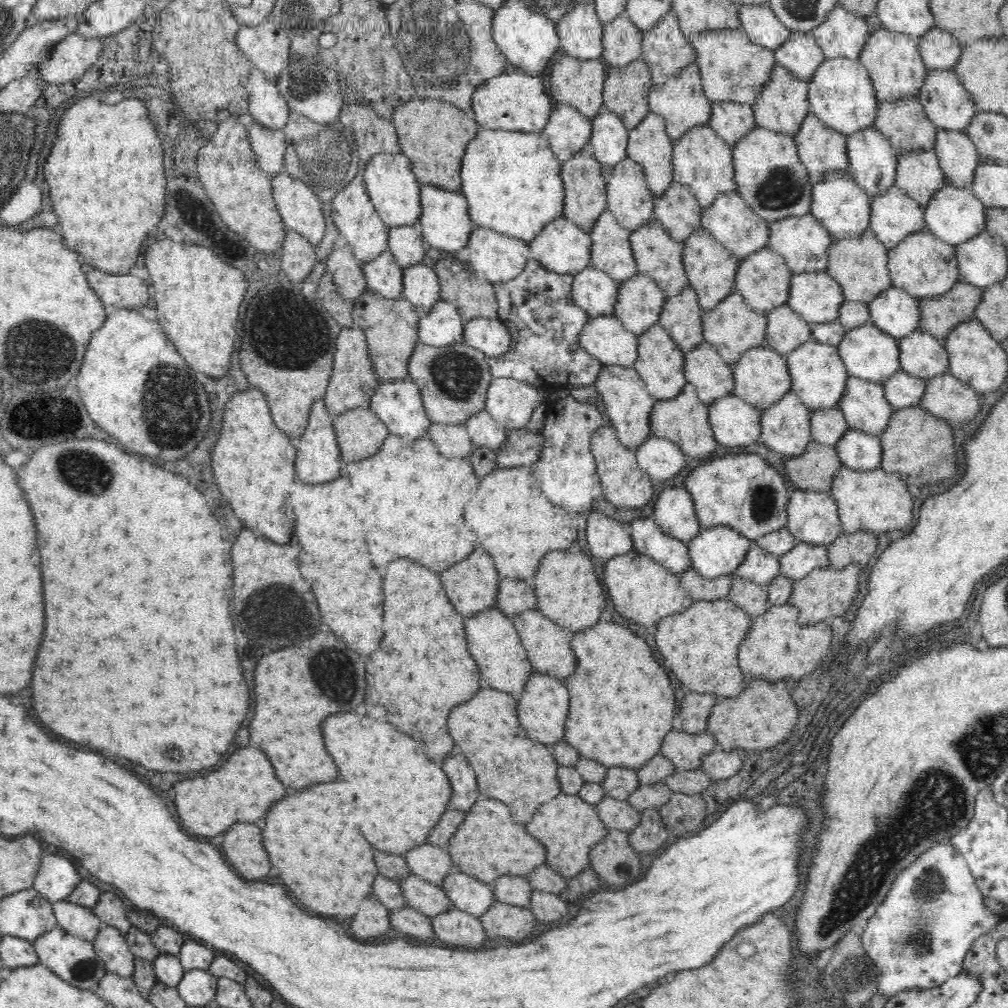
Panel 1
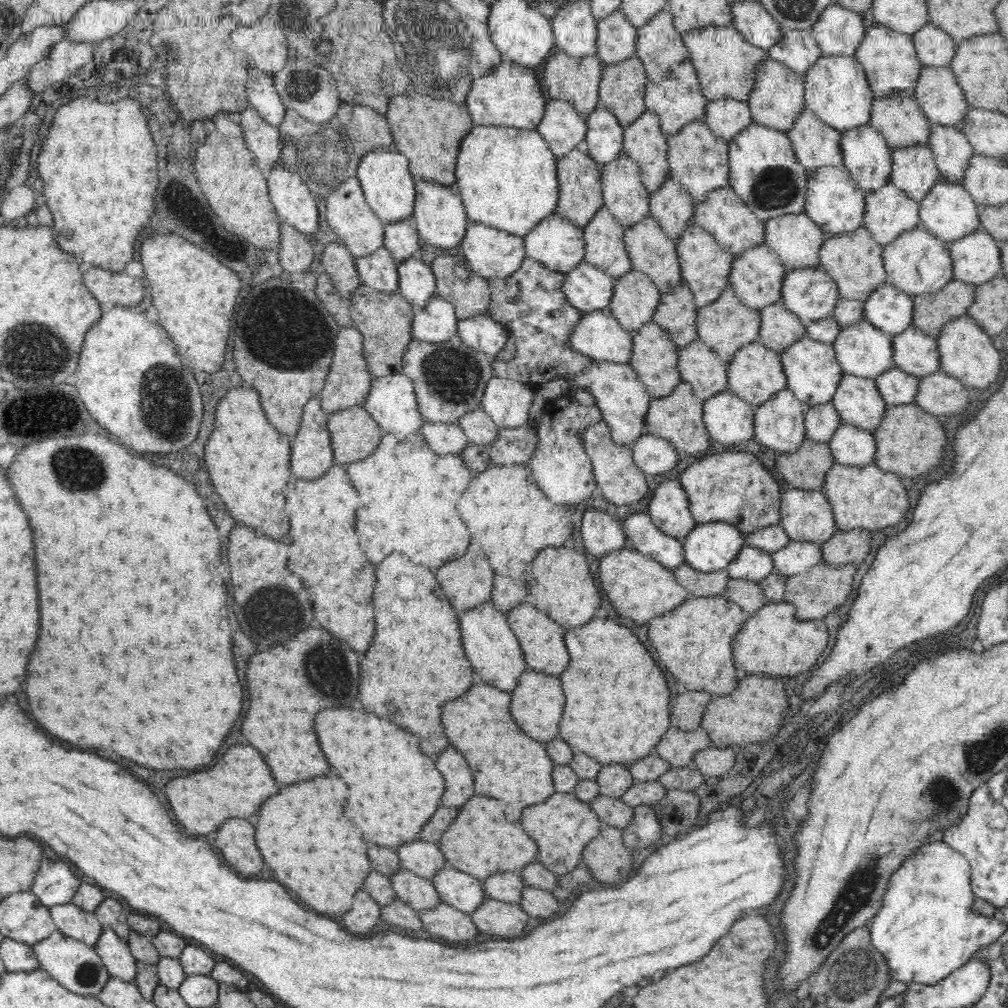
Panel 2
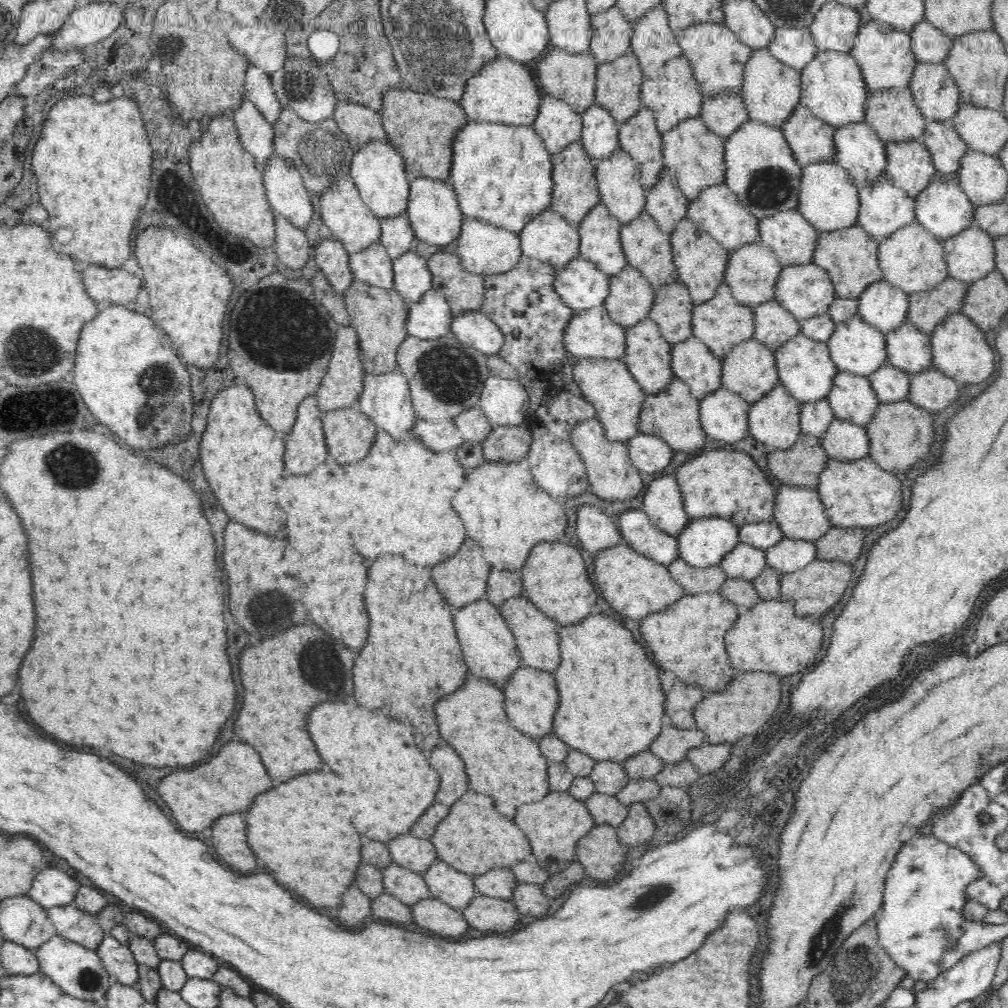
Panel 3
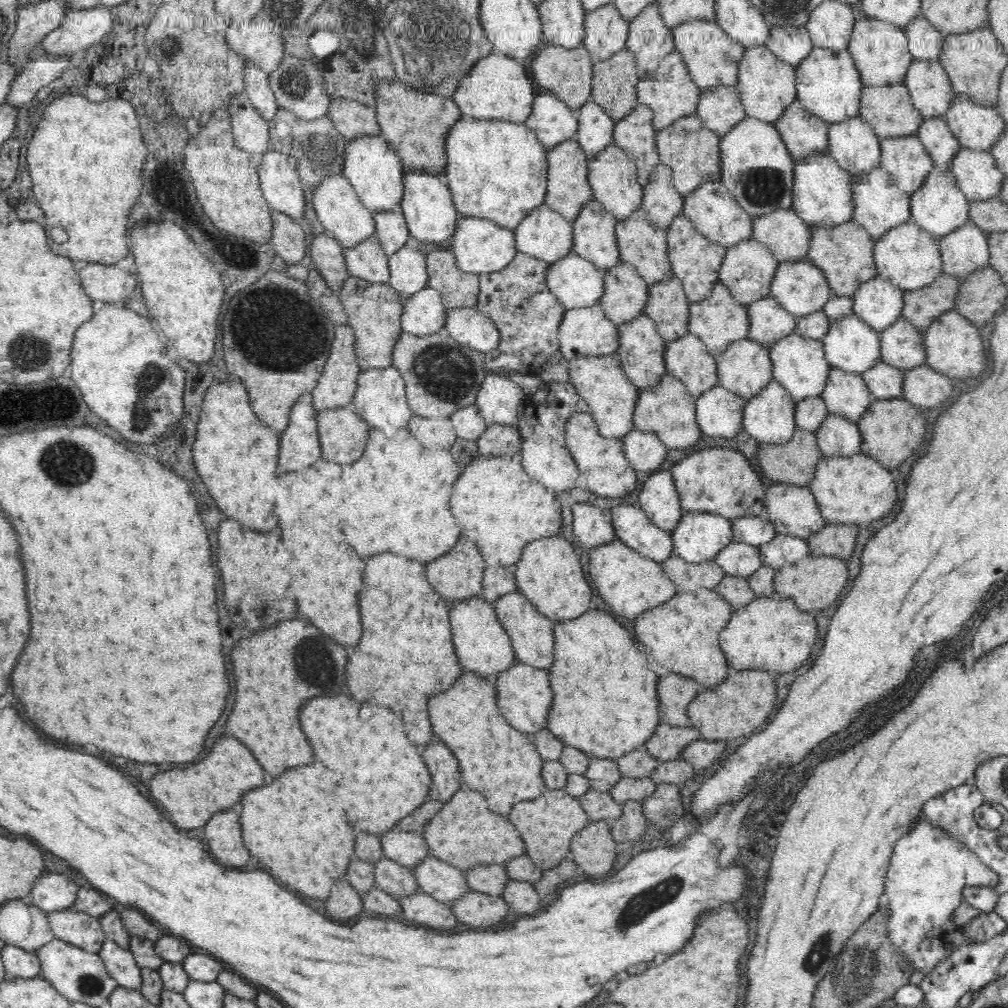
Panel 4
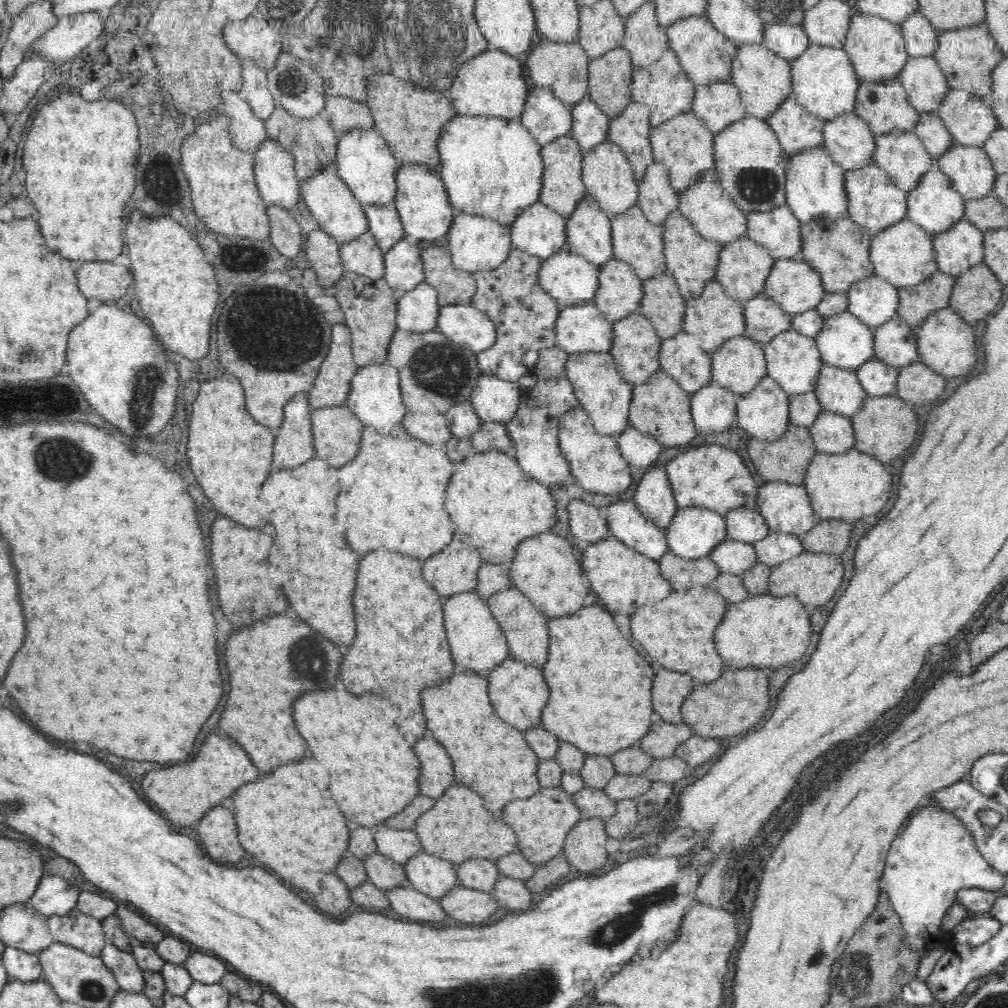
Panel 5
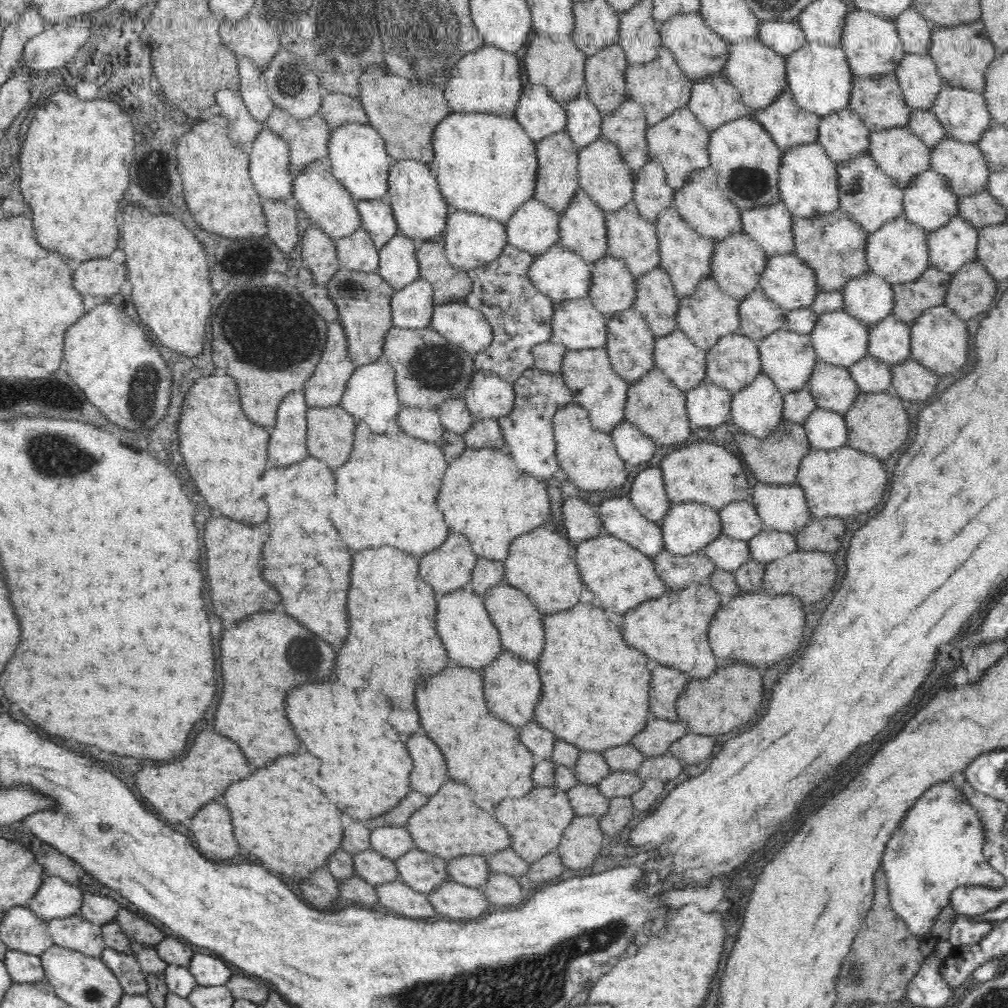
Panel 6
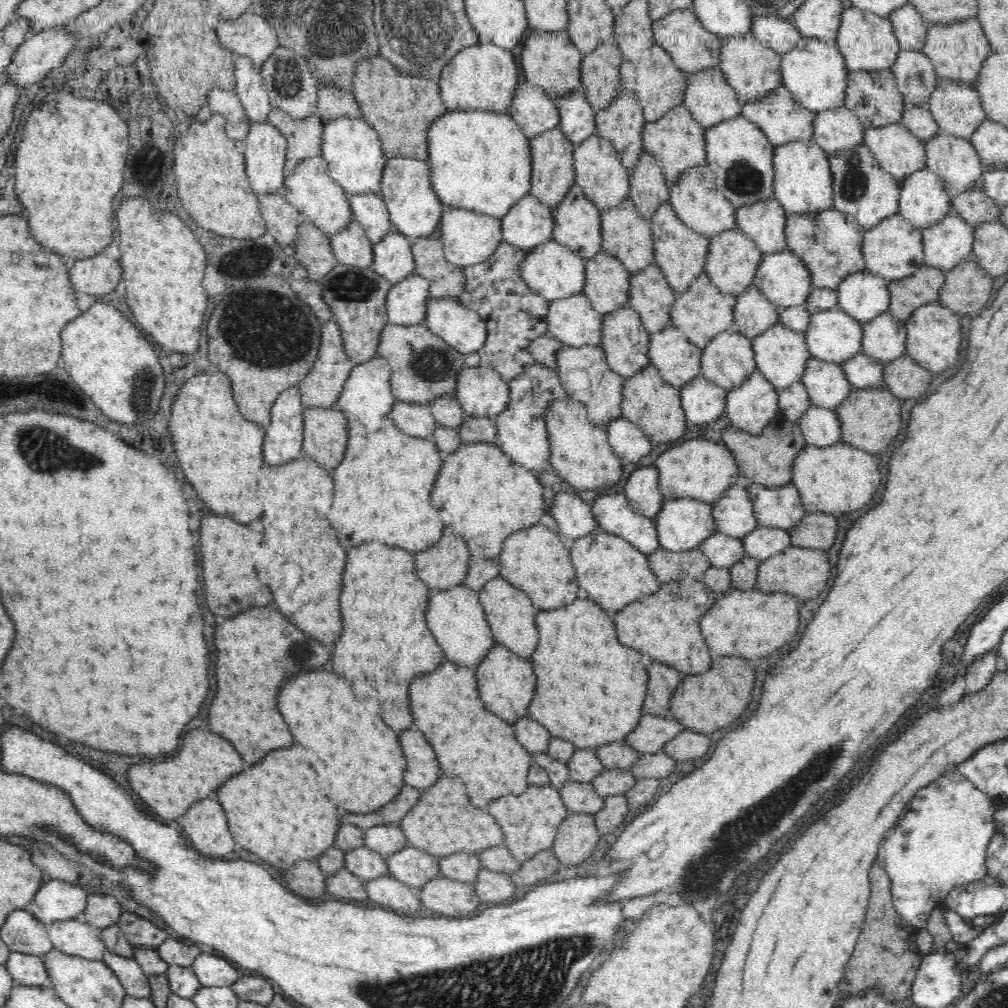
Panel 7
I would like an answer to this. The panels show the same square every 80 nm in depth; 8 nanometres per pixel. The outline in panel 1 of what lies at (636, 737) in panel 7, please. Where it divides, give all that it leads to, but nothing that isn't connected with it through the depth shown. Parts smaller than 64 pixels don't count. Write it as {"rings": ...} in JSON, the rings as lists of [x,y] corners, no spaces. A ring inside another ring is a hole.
{"rings":[[[674,730],[664,736],[659,754],[670,760],[670,765],[678,772],[699,768],[699,758],[716,749],[717,742],[707,732],[686,733]]]}

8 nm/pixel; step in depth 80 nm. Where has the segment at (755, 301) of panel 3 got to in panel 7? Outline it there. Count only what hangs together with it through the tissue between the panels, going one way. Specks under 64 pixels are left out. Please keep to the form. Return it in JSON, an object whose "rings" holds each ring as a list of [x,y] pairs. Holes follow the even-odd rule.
{"rings":[[[738,228],[720,231],[708,238],[708,252],[705,259],[705,273],[712,284],[723,293],[736,296],[744,287],[752,284],[753,274],[756,272],[762,252],[747,234]]]}

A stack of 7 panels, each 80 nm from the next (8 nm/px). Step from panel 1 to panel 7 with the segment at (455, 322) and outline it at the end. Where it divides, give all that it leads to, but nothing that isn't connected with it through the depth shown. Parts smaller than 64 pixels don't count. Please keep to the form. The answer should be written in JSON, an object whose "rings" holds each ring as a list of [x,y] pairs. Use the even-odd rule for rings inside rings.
{"rings":[[[415,272],[392,283],[385,296],[388,322],[404,326],[422,324],[425,302],[431,298],[428,285],[428,279]]]}

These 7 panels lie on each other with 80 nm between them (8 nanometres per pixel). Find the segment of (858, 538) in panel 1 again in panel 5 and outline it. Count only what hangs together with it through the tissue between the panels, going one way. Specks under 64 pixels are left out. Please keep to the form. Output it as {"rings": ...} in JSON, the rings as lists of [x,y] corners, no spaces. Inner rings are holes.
{"rings":[[[821,520],[816,527],[799,537],[804,551],[839,556],[848,547],[852,530],[853,524],[844,520]]]}

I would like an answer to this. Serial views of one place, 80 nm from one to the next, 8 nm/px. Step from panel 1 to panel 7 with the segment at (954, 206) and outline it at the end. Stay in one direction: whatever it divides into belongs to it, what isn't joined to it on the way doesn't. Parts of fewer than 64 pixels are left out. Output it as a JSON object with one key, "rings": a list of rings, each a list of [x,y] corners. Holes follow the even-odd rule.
{"rings":[[[924,168],[906,175],[899,185],[899,213],[918,229],[935,223],[944,215],[951,214],[951,194],[945,189],[937,174]]]}

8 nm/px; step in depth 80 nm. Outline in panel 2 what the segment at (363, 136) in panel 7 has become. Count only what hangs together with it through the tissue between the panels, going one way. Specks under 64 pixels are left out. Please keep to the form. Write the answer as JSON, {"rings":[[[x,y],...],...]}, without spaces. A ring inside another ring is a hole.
{"rings":[[[370,146],[370,152],[360,156],[356,168],[357,181],[362,186],[368,206],[382,222],[396,222],[410,219],[414,202],[414,182],[409,171],[409,160],[395,149],[385,146]]]}

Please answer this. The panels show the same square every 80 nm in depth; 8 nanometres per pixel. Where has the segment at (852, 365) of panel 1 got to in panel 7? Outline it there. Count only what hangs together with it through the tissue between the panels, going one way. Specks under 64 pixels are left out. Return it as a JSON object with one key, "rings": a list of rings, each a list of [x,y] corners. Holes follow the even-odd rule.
{"rings":[[[837,305],[810,314],[806,330],[802,333],[812,357],[840,364],[861,350],[861,323],[842,312]]]}

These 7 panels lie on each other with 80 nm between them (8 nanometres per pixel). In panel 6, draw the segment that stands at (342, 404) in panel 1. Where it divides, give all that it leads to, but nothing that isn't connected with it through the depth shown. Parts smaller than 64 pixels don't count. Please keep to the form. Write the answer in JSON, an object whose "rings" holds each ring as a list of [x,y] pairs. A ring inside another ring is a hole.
{"rings":[[[339,321],[327,323],[326,342],[311,377],[304,381],[303,395],[308,408],[333,407],[341,402],[348,379],[352,376],[355,363],[351,361],[347,349],[345,330]]]}

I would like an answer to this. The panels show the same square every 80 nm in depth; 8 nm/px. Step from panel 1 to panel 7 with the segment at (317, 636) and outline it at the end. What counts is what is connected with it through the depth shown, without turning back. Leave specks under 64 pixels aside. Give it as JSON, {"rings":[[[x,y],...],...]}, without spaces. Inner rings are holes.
{"rings":[[[254,606],[250,610],[238,612],[232,618],[224,618],[220,626],[214,626],[214,654],[218,654],[214,658],[216,690],[208,706],[208,728],[226,738],[248,764],[256,762],[256,758],[262,758],[268,750],[288,746],[292,736],[276,710],[276,686],[280,686],[280,678],[284,678],[288,670],[308,670],[312,666],[324,664],[330,656],[330,650],[300,634],[300,630],[296,630],[282,614],[276,614],[272,606]]]}

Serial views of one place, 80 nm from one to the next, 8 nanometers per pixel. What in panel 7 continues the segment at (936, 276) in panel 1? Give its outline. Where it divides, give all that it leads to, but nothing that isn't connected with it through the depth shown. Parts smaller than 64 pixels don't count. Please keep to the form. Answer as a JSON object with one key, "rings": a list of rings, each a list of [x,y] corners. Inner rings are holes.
{"rings":[[[899,212],[877,222],[872,228],[864,230],[861,238],[861,252],[865,268],[887,281],[903,279],[911,275],[924,263],[924,246],[921,229],[915,227]]]}

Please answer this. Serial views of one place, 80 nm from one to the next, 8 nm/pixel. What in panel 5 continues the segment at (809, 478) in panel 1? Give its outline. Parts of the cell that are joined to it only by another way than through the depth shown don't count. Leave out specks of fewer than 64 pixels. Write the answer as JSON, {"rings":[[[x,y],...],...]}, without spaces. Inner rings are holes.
{"rings":[[[788,422],[783,435],[777,439],[763,441],[756,437],[749,438],[745,435],[743,437],[745,441],[744,448],[748,451],[748,456],[750,456],[758,476],[765,483],[778,482],[803,485],[806,466],[808,466],[812,455],[817,452],[808,428]]]}

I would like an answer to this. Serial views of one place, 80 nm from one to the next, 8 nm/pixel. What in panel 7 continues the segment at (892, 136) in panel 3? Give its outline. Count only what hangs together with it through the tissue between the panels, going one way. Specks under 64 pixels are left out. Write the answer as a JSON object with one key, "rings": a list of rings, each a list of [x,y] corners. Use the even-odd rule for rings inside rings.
{"rings":[[[890,69],[872,72],[855,70],[847,71],[845,74],[844,107],[858,118],[864,129],[881,127],[888,123],[900,123],[904,105],[905,98],[897,89]]]}

